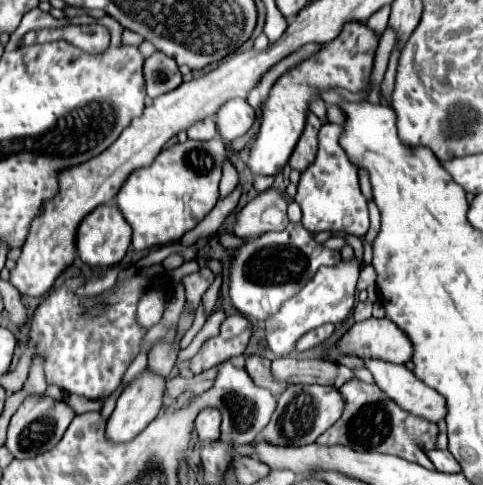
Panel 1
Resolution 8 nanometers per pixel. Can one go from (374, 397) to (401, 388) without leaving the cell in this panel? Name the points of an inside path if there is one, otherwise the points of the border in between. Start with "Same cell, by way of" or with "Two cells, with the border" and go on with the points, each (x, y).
Two cells, with the border (376, 384), (390, 398), (393, 398), (398, 403), (398, 406), (412, 414), (420, 415), (422, 418), (427, 419)

